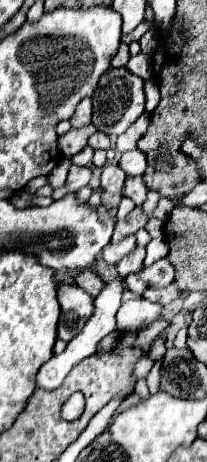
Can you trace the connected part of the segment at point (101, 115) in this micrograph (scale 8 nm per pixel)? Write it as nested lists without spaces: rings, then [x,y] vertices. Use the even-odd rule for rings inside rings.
[[[109,68],[93,94],[93,126],[109,136],[125,132],[145,112],[145,80],[131,74],[127,68]]]

